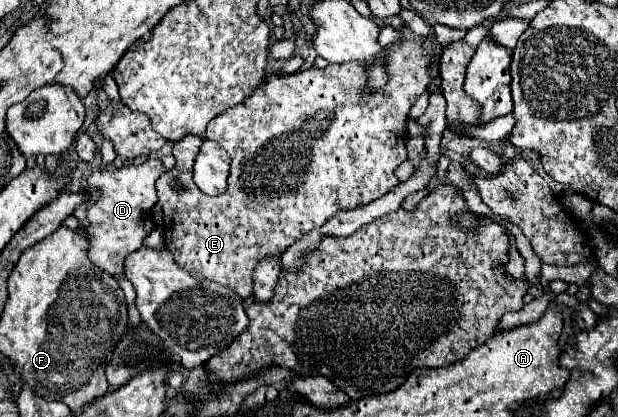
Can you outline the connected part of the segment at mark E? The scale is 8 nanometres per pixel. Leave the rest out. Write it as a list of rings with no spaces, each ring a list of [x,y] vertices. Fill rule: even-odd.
[[[401,39],[389,47],[385,47],[385,51],[381,53],[387,59],[385,65],[385,73],[389,75],[385,87],[381,91],[369,91],[367,89],[367,67],[361,61],[349,61],[349,63],[341,63],[341,65],[327,65],[325,69],[317,69],[311,67],[307,71],[299,71],[297,75],[289,75],[289,77],[279,77],[279,75],[267,75],[267,79],[263,81],[261,87],[257,87],[257,91],[245,99],[245,103],[231,107],[231,111],[221,113],[219,117],[215,117],[213,121],[209,121],[207,131],[203,137],[199,135],[187,135],[181,141],[175,143],[173,147],[173,157],[177,159],[177,165],[171,171],[165,171],[159,179],[157,179],[157,197],[159,197],[159,205],[163,209],[163,221],[165,221],[165,245],[169,247],[169,251],[175,255],[177,263],[189,271],[191,275],[197,275],[199,279],[209,279],[209,281],[217,281],[221,285],[233,287],[243,299],[251,293],[253,287],[253,267],[269,257],[269,255],[281,255],[289,245],[293,245],[299,237],[303,237],[303,233],[321,227],[329,217],[333,217],[337,211],[345,211],[345,209],[355,209],[359,207],[359,203],[371,203],[375,199],[379,199],[381,195],[385,195],[387,191],[391,191],[397,185],[397,177],[395,177],[395,167],[401,165],[407,159],[407,119],[409,119],[409,109],[411,105],[417,101],[417,97],[427,89],[429,85],[429,73],[427,73],[427,65],[429,59],[425,55],[423,43],[421,41],[409,41],[409,39]],[[203,141],[217,141],[231,157],[231,175],[229,175],[229,187],[223,195],[217,197],[209,197],[203,191],[199,191],[199,187],[193,181],[193,163],[195,157],[199,153],[199,147]],[[173,181],[181,183],[181,191],[177,193],[177,189],[173,187]]]

